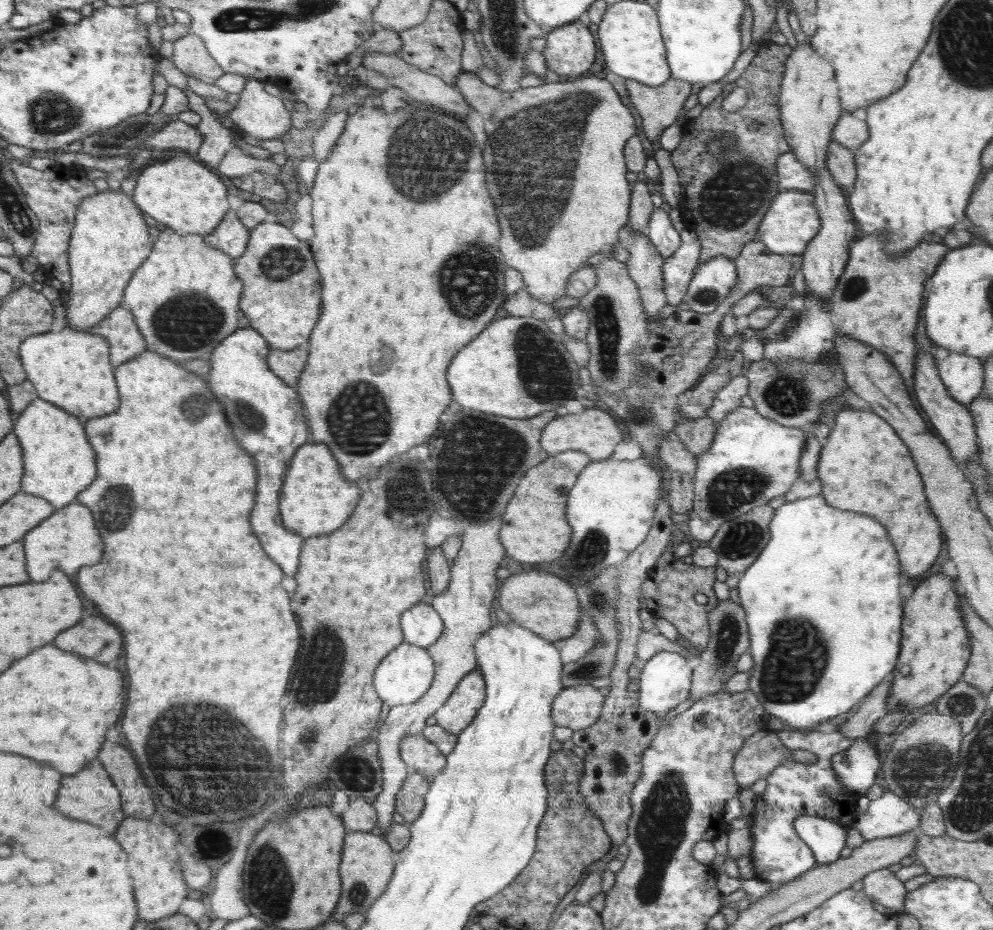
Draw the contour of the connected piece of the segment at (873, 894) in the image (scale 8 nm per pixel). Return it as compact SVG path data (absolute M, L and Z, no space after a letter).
M887 868L869 872L862 879L862 892L895 914L905 914L903 902L908 892L894 872Z

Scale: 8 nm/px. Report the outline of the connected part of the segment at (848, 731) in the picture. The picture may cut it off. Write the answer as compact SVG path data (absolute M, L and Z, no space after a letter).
M892 674L886 676L860 702L858 711L846 721L840 732L850 740L866 738L873 731L873 724L886 715L886 699L888 698Z

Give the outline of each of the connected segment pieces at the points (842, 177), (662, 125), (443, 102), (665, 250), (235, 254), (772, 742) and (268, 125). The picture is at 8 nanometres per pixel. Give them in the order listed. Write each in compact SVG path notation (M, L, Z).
M831 140L828 145L828 154L826 154L826 167L839 186L850 190L855 183L857 170L851 150L844 147L842 143Z
M670 78L658 87L648 87L626 79L625 86L630 103L642 118L643 132L656 149L662 132L680 120L682 107L692 94L691 84Z
M381 52L368 53L362 60L361 65L367 70L374 70L378 74L384 76L391 86L404 91L410 100L418 100L420 104L430 104L436 108L442 108L444 112L448 112L451 117L462 121L466 125L466 119L470 114L470 105L464 100L464 96L455 87L444 82L439 76L428 74L420 70L417 66L412 66L404 62L398 54L388 54Z
M666 204L652 211L651 219L648 220L646 234L648 240L661 252L663 260L670 258L674 251L680 246L680 234L673 228L669 217L670 209Z
M236 211L228 212L219 227L211 235L206 235L204 241L215 249L228 253L232 260L236 260L247 250L251 234L247 226L240 220Z
M764 728L750 736L742 745L742 748L735 754L733 762L735 779L740 788L750 787L757 780L765 779L775 768L778 768L779 764L782 764L789 757L800 764L812 764L817 761L817 756L811 752L805 750L789 751L780 742L777 732Z
M245 76L247 78L246 87L240 91L240 100L236 102L236 106L232 111L219 115L213 113L212 116L219 123L224 121L224 118L230 118L233 124L236 124L240 131L246 135L250 135L260 140L280 139L285 135L291 127L291 114L286 110L282 100L276 96L266 93L262 81L253 76Z

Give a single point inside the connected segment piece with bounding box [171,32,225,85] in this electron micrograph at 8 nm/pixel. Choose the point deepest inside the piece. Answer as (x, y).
(190, 55)

